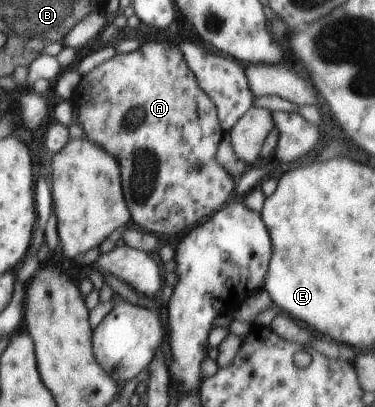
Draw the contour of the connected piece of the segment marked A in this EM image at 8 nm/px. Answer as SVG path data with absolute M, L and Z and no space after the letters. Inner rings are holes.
M146 42L132 54L116 54L81 76L70 102L75 119L84 127L85 137L117 160L126 207L139 229L160 236L180 235L219 212L232 196L237 179L216 162L218 146L224 135L216 106L200 89L176 44ZM92 88L102 94L94 98L96 110L92 108Z

